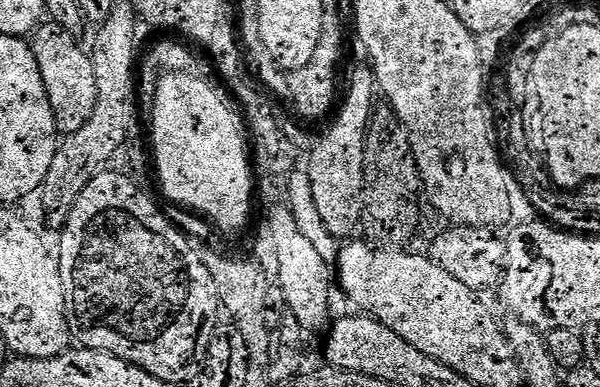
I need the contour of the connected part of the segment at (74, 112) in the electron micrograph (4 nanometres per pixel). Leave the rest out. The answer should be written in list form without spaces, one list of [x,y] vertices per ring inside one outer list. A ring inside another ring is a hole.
[[[54,22],[41,23],[30,41],[33,54],[37,58],[37,66],[41,70],[41,78],[45,82],[49,106],[55,115],[56,129],[64,137],[81,130],[89,122],[94,107],[97,106],[98,90],[93,62],[86,51],[83,53],[78,42],[75,34]]]

